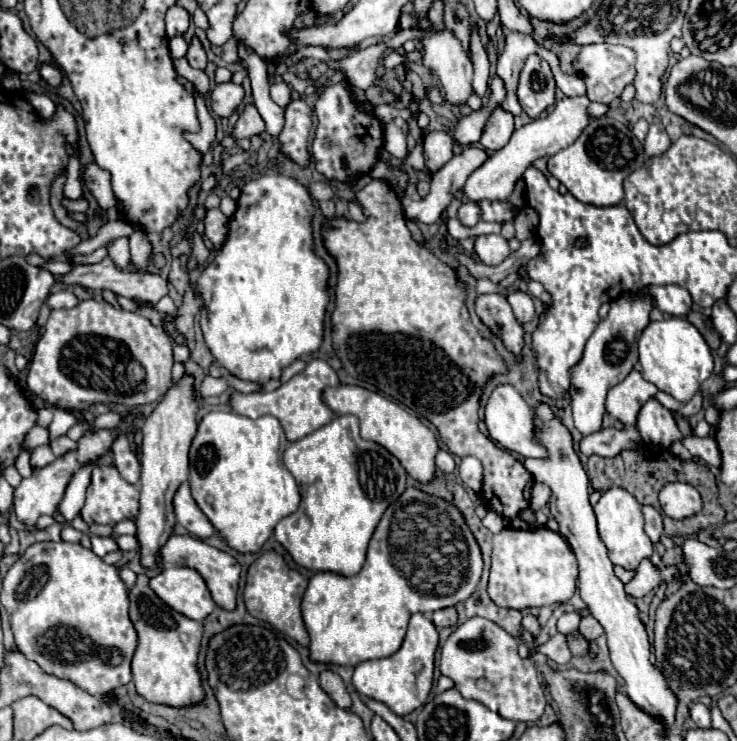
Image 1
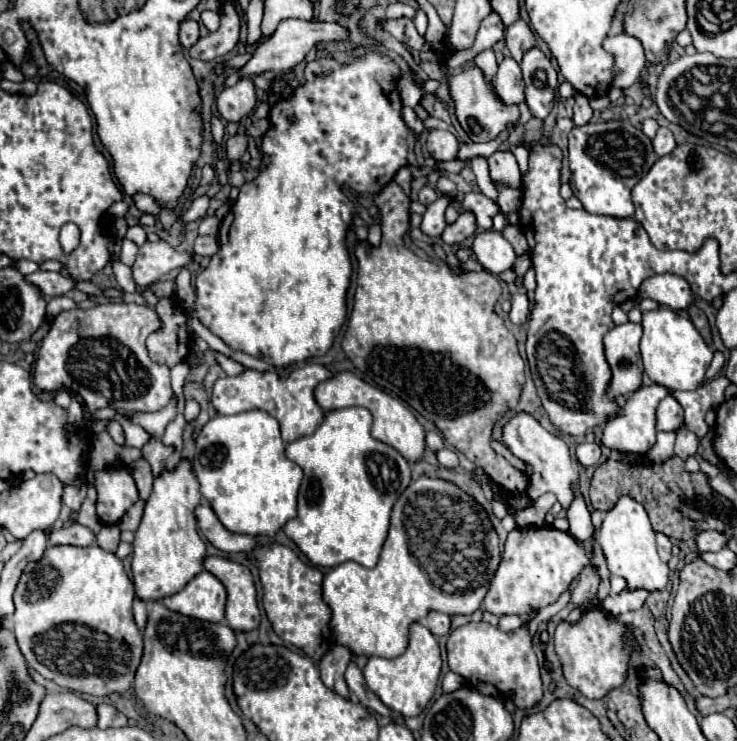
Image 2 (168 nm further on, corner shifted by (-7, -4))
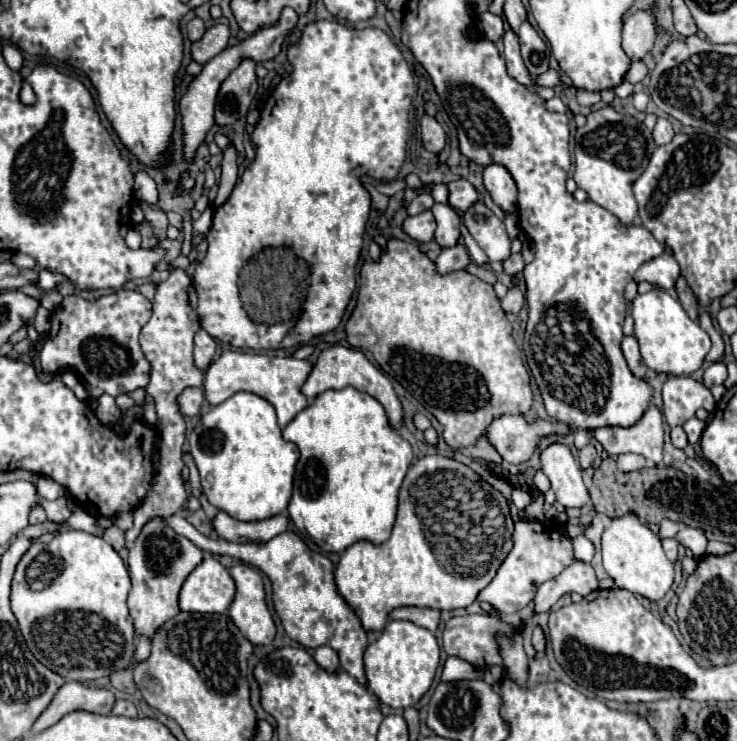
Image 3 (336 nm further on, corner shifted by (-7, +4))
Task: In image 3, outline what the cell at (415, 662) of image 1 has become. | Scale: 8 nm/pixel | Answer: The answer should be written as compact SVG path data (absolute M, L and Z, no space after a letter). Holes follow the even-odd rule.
M389 620L379 638L367 646L363 662L367 688L391 708L407 708L429 690L440 662L440 647L429 630L407 620Z

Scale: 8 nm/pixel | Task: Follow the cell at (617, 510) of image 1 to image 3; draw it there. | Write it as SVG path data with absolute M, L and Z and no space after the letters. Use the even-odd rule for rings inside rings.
M635 514L615 518L613 524L603 532L603 566L613 578L615 588L641 594L651 602L661 600L671 590L675 578L673 564L667 560L661 540Z

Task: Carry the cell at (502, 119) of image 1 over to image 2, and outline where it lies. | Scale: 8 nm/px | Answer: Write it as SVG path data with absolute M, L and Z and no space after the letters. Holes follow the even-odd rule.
M497 150L487 158L487 162L491 170L491 180L495 184L521 188L521 174L519 174L517 160L511 150Z

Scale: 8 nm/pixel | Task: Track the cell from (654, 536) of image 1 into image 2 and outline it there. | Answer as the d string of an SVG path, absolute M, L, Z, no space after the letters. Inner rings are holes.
M657 532L657 550L659 550L661 560L669 562L669 558L671 558L671 540L663 532Z

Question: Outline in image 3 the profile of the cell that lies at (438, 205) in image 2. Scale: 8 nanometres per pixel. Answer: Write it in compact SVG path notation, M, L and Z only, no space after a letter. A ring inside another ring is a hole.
M425 210L425 212L417 214L417 216L405 218L405 222L401 224L401 230L409 238L413 238L413 240L417 240L421 244L431 242L433 240L433 232L435 232L435 218L433 218L431 210Z

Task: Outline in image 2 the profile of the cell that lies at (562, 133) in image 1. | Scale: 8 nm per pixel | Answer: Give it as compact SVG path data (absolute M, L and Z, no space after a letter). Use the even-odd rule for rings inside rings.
M497 186L497 192L499 192L499 208L503 212L513 212L513 210L519 210L521 208L521 190L515 190L515 188L509 188L509 186Z

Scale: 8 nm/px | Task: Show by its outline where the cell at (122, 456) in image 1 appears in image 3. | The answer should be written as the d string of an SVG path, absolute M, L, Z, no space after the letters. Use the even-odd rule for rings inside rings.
M109 394L99 396L97 406L95 406L95 414L99 416L99 420L101 420L103 424L115 424L115 422L121 418L121 410L117 408L115 398L109 396Z

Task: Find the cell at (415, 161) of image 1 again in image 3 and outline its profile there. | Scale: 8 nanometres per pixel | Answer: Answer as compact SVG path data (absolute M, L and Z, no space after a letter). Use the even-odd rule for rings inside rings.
M459 212L459 216L461 219L461 236L464 239L464 245L466 246L471 259L478 265L489 263L489 259L485 252L483 252L465 227L463 222L463 212Z

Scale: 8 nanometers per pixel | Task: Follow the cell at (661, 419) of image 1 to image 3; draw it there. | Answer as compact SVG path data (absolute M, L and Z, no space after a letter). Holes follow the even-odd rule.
M669 376L663 384L663 416L671 428L685 424L699 408L713 412L717 406L703 382L687 376Z

